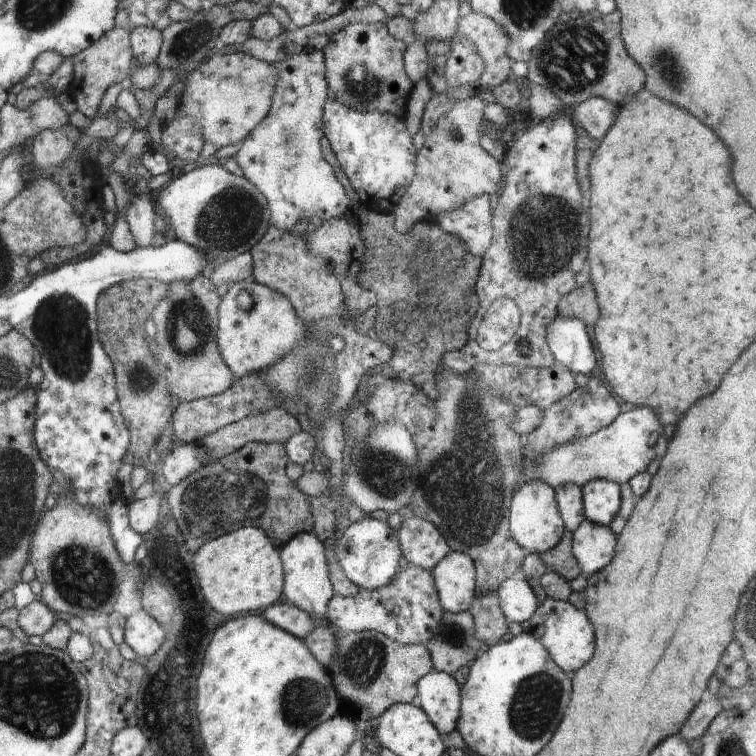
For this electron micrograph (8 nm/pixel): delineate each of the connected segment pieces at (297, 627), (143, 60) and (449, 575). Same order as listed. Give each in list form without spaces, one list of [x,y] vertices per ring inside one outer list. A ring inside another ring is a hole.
[[[288,602],[276,603],[260,614],[266,622],[273,623],[280,630],[284,630],[298,639],[304,639],[313,630],[313,619]]]
[[[136,26],[131,30],[129,42],[133,51],[134,63],[148,66],[158,61],[162,47],[162,34],[156,28]]]
[[[452,551],[434,570],[444,612],[469,611],[476,598],[476,564],[469,555]]]

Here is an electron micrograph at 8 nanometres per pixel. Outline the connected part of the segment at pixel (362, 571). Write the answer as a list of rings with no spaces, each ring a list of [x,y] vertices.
[[[366,516],[346,528],[342,537],[334,544],[336,561],[340,564],[344,576],[359,589],[375,590],[387,586],[398,573],[401,544],[398,534],[382,520],[372,520]]]

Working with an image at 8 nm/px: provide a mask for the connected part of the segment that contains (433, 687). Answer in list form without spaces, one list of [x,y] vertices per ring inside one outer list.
[[[434,670],[426,674],[417,686],[415,701],[429,716],[442,737],[456,728],[461,717],[461,685],[444,672]]]

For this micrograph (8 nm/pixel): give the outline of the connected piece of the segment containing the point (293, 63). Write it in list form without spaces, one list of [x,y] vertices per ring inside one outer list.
[[[307,47],[293,57],[273,63],[277,68],[278,81],[274,90],[272,109],[268,117],[255,129],[240,149],[232,156],[242,169],[244,178],[257,187],[258,192],[266,198],[269,214],[268,226],[291,232],[298,221],[303,218],[320,218],[322,221],[345,219],[350,211],[350,200],[334,176],[332,166],[324,160],[320,152],[320,140],[324,136],[324,111],[328,98],[331,97],[325,80],[325,62],[322,51]]]

